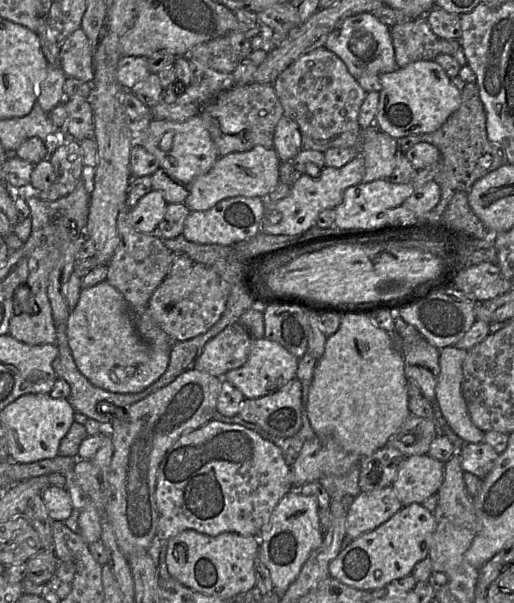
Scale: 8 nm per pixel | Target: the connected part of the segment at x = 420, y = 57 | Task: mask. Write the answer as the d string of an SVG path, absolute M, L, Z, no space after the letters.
M426 17L410 19L395 25L390 28L390 32L398 68L417 61L434 60L439 54L439 38L431 30Z

